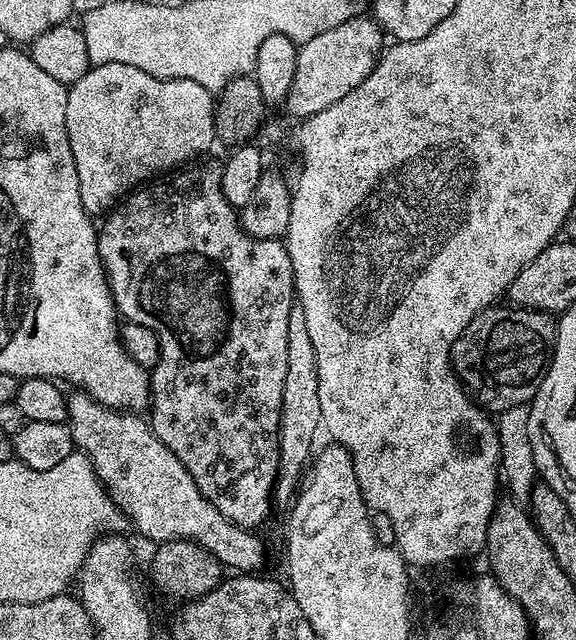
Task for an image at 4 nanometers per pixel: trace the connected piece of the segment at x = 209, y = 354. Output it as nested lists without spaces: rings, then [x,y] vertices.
[[[217,159],[192,163],[180,167],[162,178],[152,179],[127,193],[110,212],[106,213],[99,234],[99,253],[103,268],[107,271],[107,284],[115,307],[124,321],[149,326],[159,339],[159,361],[149,372],[149,423],[151,429],[181,458],[181,466],[193,474],[197,490],[237,526],[248,530],[258,529],[258,524],[273,509],[275,479],[279,469],[279,423],[281,422],[281,394],[285,390],[285,369],[289,358],[289,310],[296,307],[295,275],[286,243],[282,239],[258,240],[253,238],[239,225],[239,212],[225,198],[221,190],[223,165]]]

